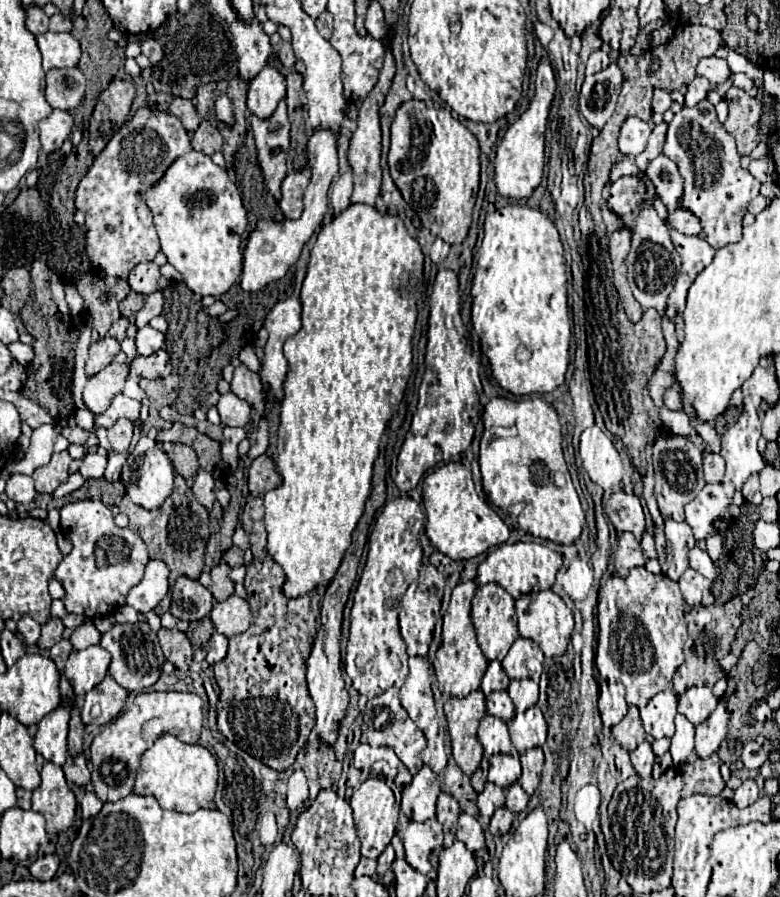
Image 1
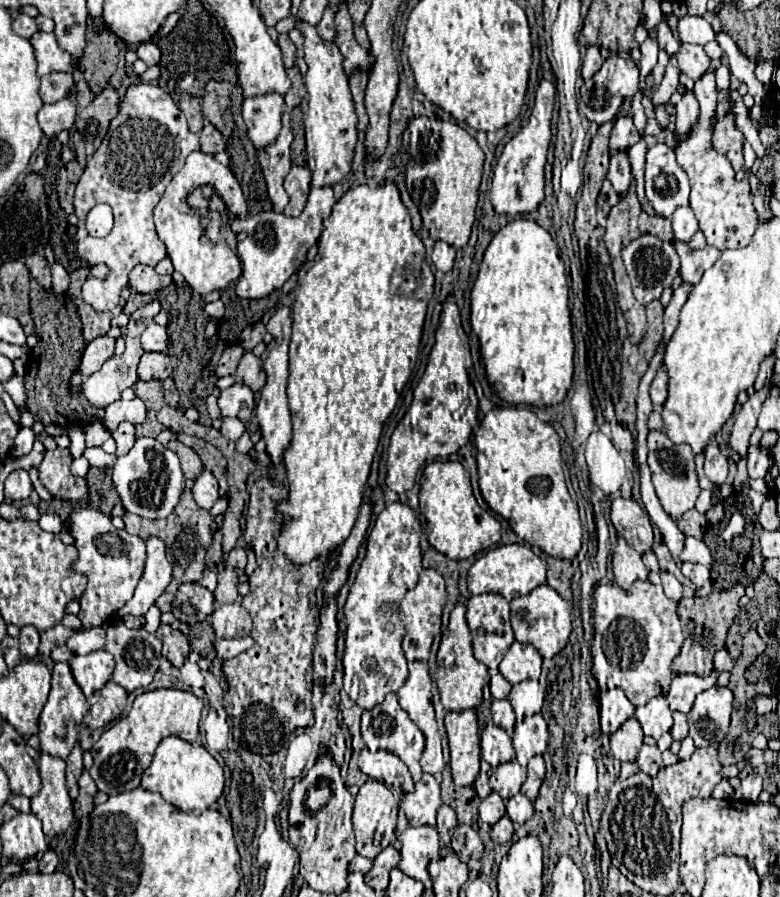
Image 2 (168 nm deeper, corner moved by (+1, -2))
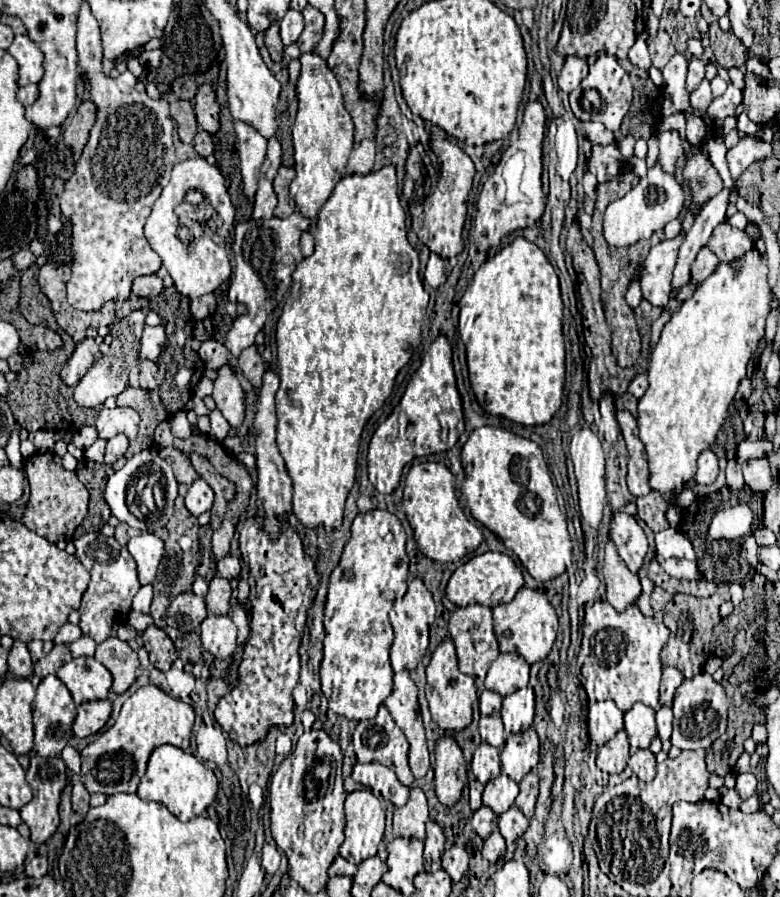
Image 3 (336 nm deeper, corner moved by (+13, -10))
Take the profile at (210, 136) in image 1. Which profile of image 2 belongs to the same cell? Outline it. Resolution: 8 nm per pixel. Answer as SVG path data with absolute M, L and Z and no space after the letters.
M205 122L205 128L201 130L201 152L213 156L223 150L225 150L223 136L219 134L219 130L211 122Z

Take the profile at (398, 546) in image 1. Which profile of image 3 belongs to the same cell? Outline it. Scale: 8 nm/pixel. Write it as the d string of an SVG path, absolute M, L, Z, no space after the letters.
M387 510L359 512L351 522L351 536L343 548L341 560L329 576L329 594L325 602L325 638L323 638L323 660L321 660L321 688L329 702L329 708L347 720L369 720L377 716L379 706L391 694L394 672L389 662L389 650L393 644L393 628L389 622L389 610L396 596L407 591L409 558L405 552L405 530L395 514Z

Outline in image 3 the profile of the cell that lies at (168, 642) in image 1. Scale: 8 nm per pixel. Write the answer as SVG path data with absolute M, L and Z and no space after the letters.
M149 626L143 630L141 634L141 640L143 640L143 646L145 650L149 652L149 660L155 668L159 670L169 670L171 664L175 662L177 658L177 652L175 652L175 646L171 642L171 638L157 626Z

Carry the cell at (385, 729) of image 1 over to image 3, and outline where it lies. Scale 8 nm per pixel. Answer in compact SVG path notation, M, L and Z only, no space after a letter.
M385 706L379 708L379 714L373 720L365 720L365 722L357 724L357 728L353 730L353 744L355 744L357 760L361 764L381 762L383 766L389 766L391 770L395 770L399 782L405 784L405 786L411 786L411 782L415 780L411 770L409 770L409 764L407 764L409 742L407 742L405 734L401 732L401 728L393 722L393 718L391 718L391 714L389 714L389 710Z

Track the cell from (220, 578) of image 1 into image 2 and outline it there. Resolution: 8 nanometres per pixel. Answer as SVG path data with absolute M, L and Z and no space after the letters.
M227 566L225 570L221 570L221 572L217 574L217 578L219 578L219 586L217 586L215 592L213 592L215 600L217 600L219 604L227 604L227 602L235 602L235 600L239 600L237 582L235 582L237 572L235 572L233 568Z

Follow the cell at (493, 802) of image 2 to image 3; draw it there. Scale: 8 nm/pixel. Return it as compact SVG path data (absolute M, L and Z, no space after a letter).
M481 806L481 808L473 814L473 818L471 818L471 826L473 826L473 830L485 840L485 838L489 838L489 834L497 828L497 814L495 814L491 808Z

